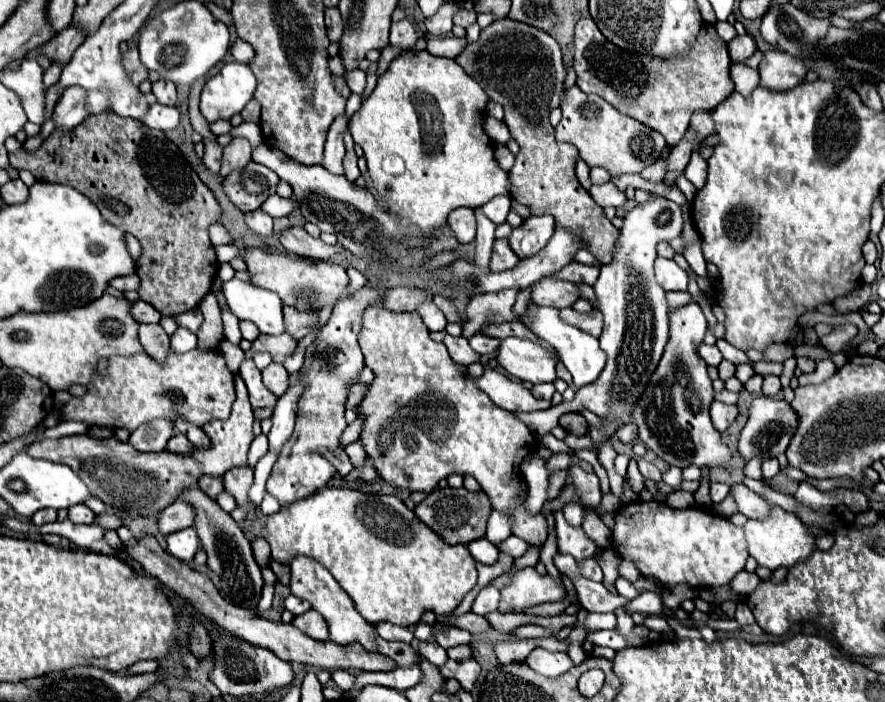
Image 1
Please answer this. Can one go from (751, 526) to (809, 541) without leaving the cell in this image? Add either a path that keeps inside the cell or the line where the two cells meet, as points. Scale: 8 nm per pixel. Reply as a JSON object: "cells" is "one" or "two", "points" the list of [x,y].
{"cells":"one","points":[[757,530]]}

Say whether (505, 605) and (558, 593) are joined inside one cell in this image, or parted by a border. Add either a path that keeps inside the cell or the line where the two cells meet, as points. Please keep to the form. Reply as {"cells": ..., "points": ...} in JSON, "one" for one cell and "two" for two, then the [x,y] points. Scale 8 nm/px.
{"cells":"one","points":[[531,600]]}

